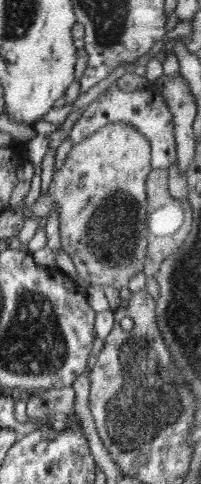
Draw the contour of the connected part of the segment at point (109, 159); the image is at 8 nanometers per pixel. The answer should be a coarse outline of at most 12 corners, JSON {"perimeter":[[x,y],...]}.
{"perimeter":[[109,123],[45,195],[78,279],[125,289],[147,261],[151,145]]}

